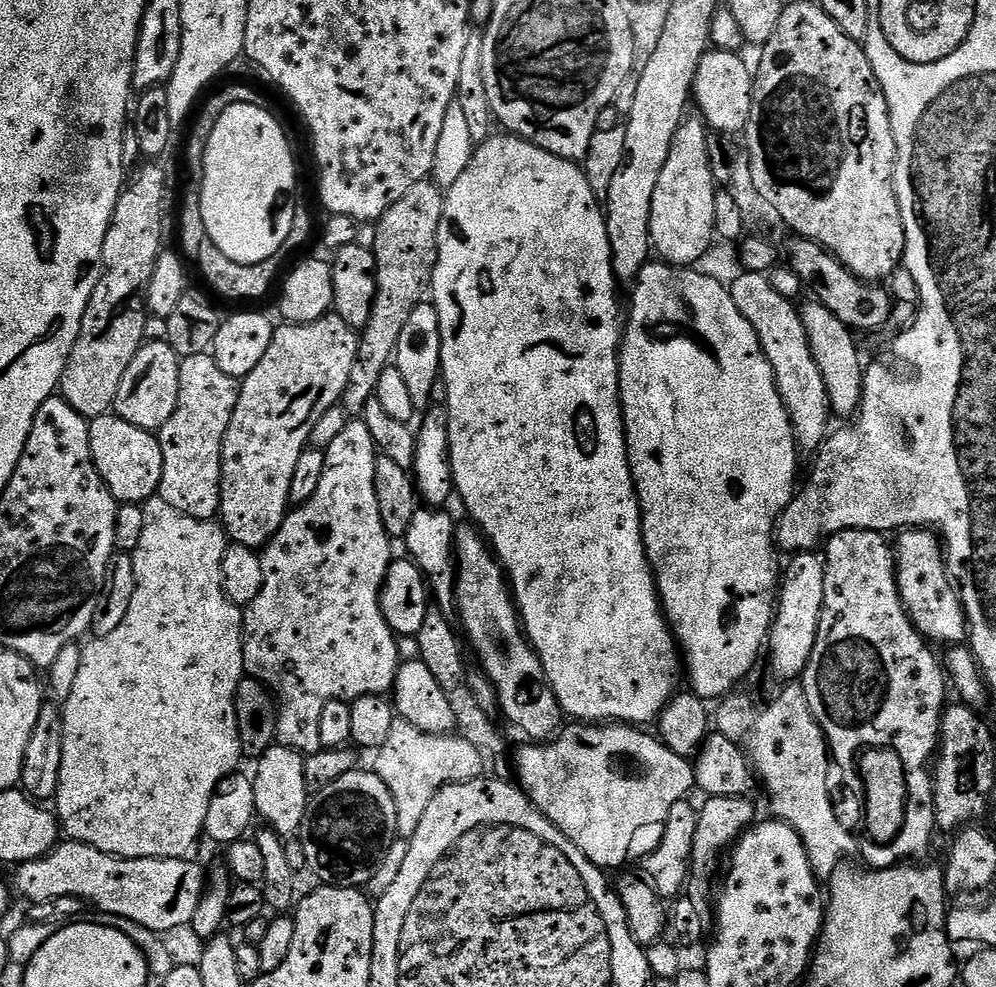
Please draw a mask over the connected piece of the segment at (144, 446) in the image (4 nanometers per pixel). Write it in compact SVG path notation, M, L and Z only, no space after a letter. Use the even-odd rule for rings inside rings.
M97 416L89 423L90 450L102 482L120 504L143 505L157 495L162 482L162 450L153 433L142 430L121 416Z

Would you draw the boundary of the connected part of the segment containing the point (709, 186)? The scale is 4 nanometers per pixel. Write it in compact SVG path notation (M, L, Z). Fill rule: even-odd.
M689 115L680 125L678 134L674 134L674 142L670 146L670 158L666 158L666 166L662 166L658 186L654 189L654 206L650 206L650 234L655 255L661 261L677 266L696 265L716 236L714 198L718 185L716 185L717 177L714 175L712 160L708 156L710 129L699 115L692 115Z

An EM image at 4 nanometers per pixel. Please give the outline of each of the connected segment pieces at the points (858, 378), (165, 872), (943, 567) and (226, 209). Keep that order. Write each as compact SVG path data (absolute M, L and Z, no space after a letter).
M815 298L805 299L799 305L802 326L806 326L806 338L810 342L810 354L814 354L814 362L818 362L818 370L822 370L822 382L826 382L826 394L832 407L832 416L855 417L860 410L864 393L865 361L860 361L860 348L856 345L853 329L838 318L826 306Z
M70 839L57 843L56 847L47 852L42 858L19 865L15 872L15 891L17 888L32 904L46 903L63 896L77 896L91 907L93 904L98 911L109 912L112 918L136 922L139 926L144 926L148 930L159 934L174 927L191 925L194 910L198 910L206 887L206 868L203 868L200 864L195 864L192 858L178 860L171 860L170 858L134 858L131 860L121 856L111 856L94 846Z
M918 527L901 531L899 536L900 541L894 544L896 584L900 587L900 597L904 599L904 609L911 616L912 625L937 645L963 645L969 639L970 625L957 585L948 573L941 537L935 531Z
M235 104L230 106L230 110L226 110L226 114L222 114L222 118L218 118L218 126L214 126L214 130L210 134L210 142L204 151L204 181L202 182L202 222L206 222L206 230L210 234L210 238L214 242L214 246L218 246L218 250L222 250L222 254L226 254L226 258L230 258L239 264L257 264L258 262L266 262L266 258L271 256L280 256L284 243L293 239L292 227L298 218L298 208L292 205L291 192L296 188L296 160L292 157L292 148L288 145L288 136L284 133L284 128L267 112L267 107L258 104Z

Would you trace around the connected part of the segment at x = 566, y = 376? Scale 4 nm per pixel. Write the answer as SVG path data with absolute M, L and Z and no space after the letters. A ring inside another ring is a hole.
M492 134L484 144L477 147L472 156L470 166L458 177L454 186L446 189L444 198L444 217L438 226L438 258L436 269L432 275L432 287L430 289L430 300L435 305L441 328L441 364L440 371L442 379L446 382L448 391L448 433L450 434L450 462L452 463L452 482L455 495L460 496L466 511L472 515L475 527L479 529L485 540L500 561L504 575L512 589L516 606L520 610L520 618L524 626L524 633L528 635L528 641L538 654L538 658L544 664L548 675L550 686L556 695L561 709L568 712L580 722L619 722L629 726L648 726L651 722L659 721L660 711L672 701L682 680L682 652L678 647L678 641L672 631L672 625L664 614L660 602L660 594L656 590L656 578L652 565L648 562L648 555L644 549L644 531L640 521L640 500L636 497L636 484L632 480L632 471L628 461L628 443L624 437L624 410L620 406L620 345L622 343L622 312L619 312L620 304L616 301L616 287L618 281L612 269L612 251L610 250L610 238L606 234L606 222L604 221L604 210L601 201L590 190L590 182L586 178L583 167L579 163L563 160L538 146L534 146L529 140L521 140L519 136L511 134Z

